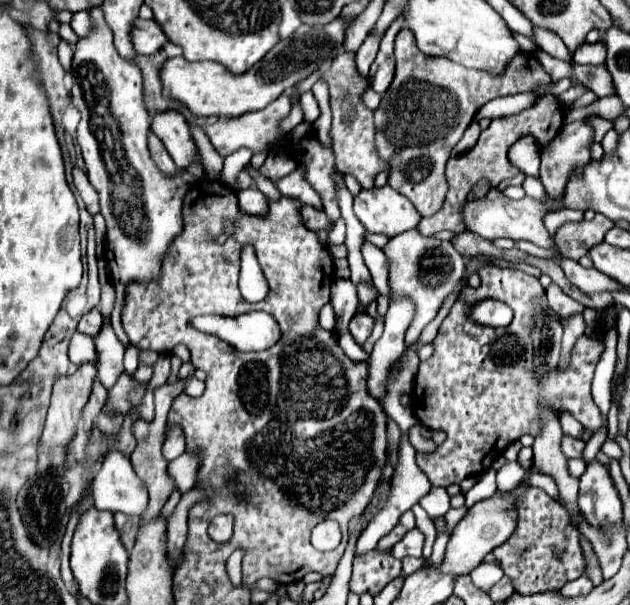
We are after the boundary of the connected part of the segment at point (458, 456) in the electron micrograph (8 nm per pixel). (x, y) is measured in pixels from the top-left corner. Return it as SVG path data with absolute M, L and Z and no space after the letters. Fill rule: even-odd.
M483 267L483 269L479 269L479 277L481 277L481 285L477 289L467 287L461 293L461 297L455 301L451 313L445 317L445 321L441 323L439 333L435 337L435 353L427 361L419 363L419 369L415 375L413 411L415 411L417 419L429 429L441 429L447 433L447 439L443 441L443 445L437 447L435 453L431 453L431 455L417 453L419 469L429 477L429 481L433 485L439 485L439 487L449 487L453 483L461 483L465 477L487 471L491 467L491 463L495 463L501 457L501 451L509 443L517 441L525 433L537 435L541 429L537 403L551 405L555 411L565 409L565 411L573 413L583 423L583 427L591 429L593 433L597 433L607 423L603 413L599 411L599 407L595 405L595 401L591 397L593 369L595 369L595 365L601 359L601 353L605 349L603 341L589 339L587 335L581 335L575 343L571 363L569 363L569 371L551 373L543 381L537 383L533 377L533 367L531 367L529 331L533 327L533 305L535 305L535 301L539 301L541 305L547 305L545 289L541 287L539 279L535 279L523 271L513 271L513 269ZM483 297L493 297L493 299L507 303L515 313L511 325L493 329L493 327L483 327L483 325L471 323L467 319L467 305L471 305L471 303L475 303L475 299L483 299Z

